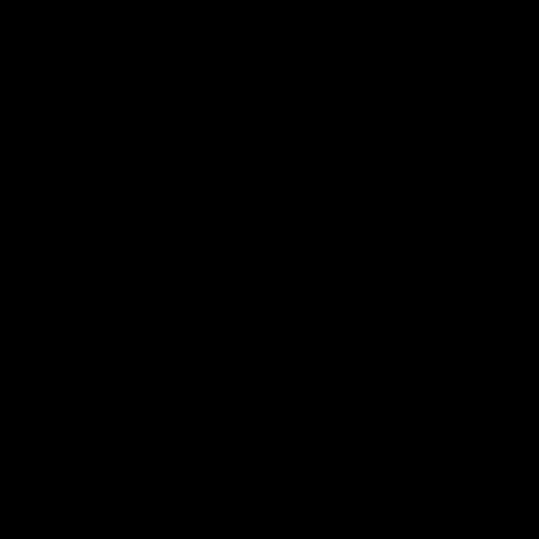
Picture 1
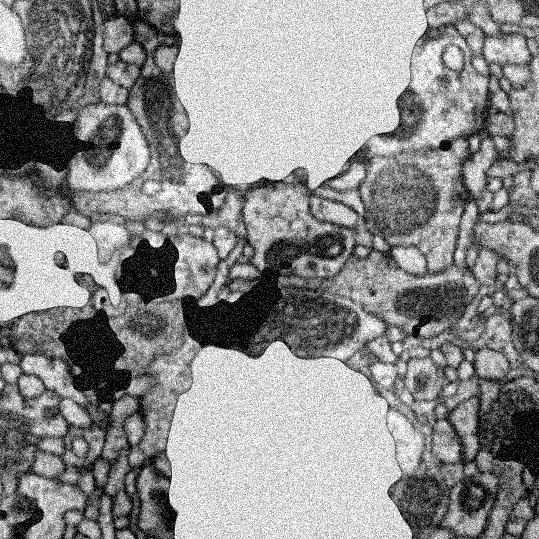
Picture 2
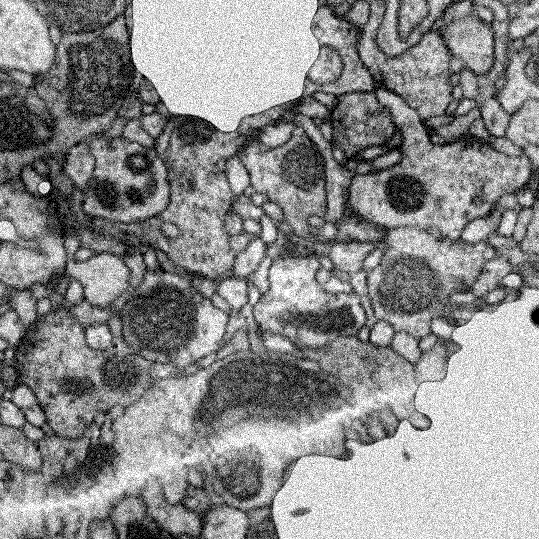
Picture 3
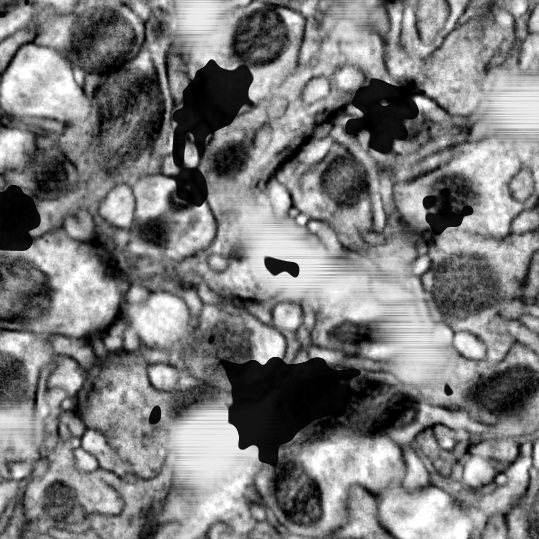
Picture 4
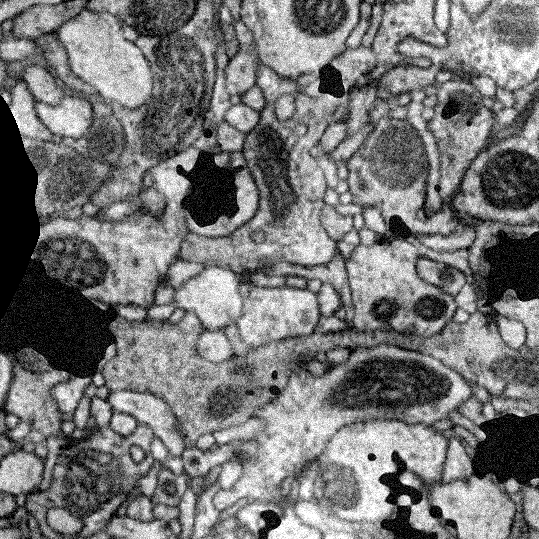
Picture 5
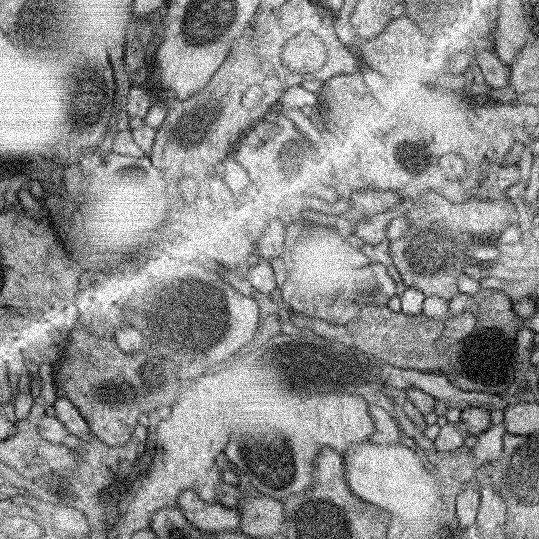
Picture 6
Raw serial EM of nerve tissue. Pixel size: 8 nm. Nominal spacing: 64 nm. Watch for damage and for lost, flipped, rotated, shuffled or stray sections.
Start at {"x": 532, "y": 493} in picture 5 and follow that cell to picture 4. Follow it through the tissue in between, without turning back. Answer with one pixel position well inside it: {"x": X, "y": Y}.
{"x": 495, "y": 538}

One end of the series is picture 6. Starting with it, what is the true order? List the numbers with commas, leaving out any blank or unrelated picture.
6, 3, 4, 2, 5

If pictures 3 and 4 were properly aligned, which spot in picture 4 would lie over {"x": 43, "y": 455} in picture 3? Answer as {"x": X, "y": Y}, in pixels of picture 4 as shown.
{"x": 119, "y": 498}

